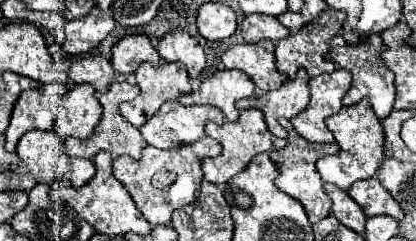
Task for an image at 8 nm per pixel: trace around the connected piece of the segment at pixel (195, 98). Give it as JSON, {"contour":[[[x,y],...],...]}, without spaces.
{"contour":[[[219,70],[207,80],[201,82],[199,90],[189,92],[185,96],[179,96],[181,104],[209,104],[223,110],[229,122],[235,122],[239,116],[239,110],[235,108],[235,102],[241,98],[251,96],[255,90],[255,84],[245,76],[241,70]]]}

